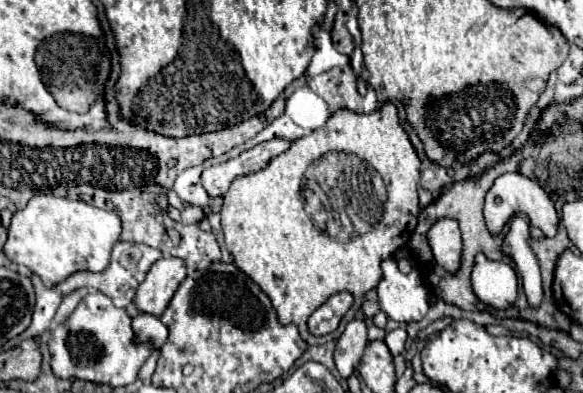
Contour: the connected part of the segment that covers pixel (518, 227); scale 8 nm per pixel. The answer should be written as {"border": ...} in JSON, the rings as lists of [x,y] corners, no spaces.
{"border":[[[513,217],[509,223],[509,235],[505,237],[501,251],[503,255],[509,255],[517,271],[521,273],[523,289],[527,295],[527,301],[531,307],[539,307],[541,297],[543,297],[543,287],[541,287],[541,267],[537,261],[535,251],[531,249],[531,233],[529,233],[529,223],[523,217]]]}

